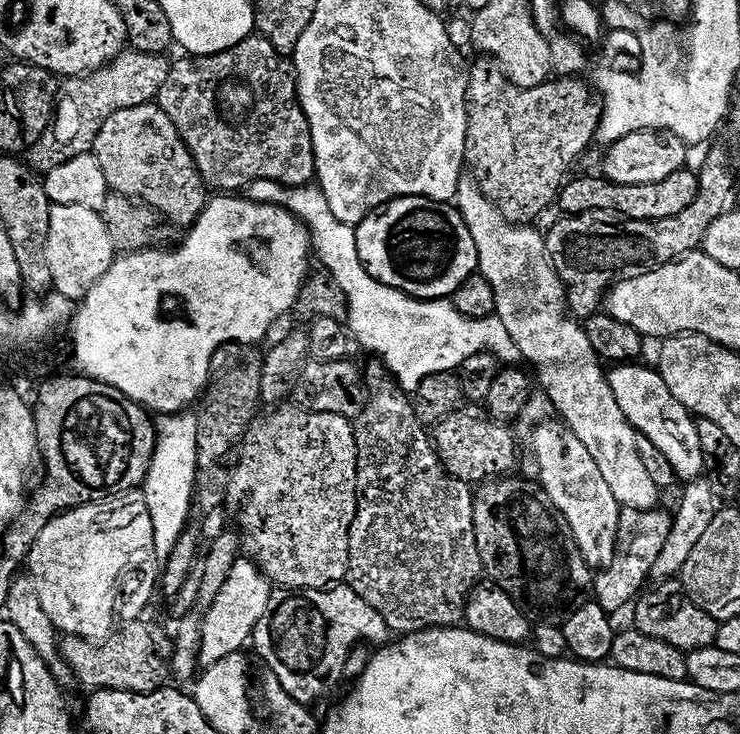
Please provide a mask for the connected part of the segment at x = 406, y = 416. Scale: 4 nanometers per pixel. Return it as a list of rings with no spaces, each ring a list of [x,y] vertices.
[[[388,382],[381,392],[371,393],[368,407],[355,421],[356,449],[358,450],[358,470],[356,471],[356,490],[358,493],[358,507],[356,517],[352,523],[350,534],[350,562],[348,563],[348,580],[350,586],[363,598],[388,624],[393,633],[413,634],[415,632],[427,632],[431,628],[454,628],[465,623],[464,611],[468,605],[468,599],[477,584],[481,583],[484,567],[478,554],[478,542],[474,534],[474,492],[469,485],[460,480],[455,480],[440,462],[433,441],[426,433],[425,425],[416,417],[416,409],[413,401],[403,391],[398,390],[397,385]]]

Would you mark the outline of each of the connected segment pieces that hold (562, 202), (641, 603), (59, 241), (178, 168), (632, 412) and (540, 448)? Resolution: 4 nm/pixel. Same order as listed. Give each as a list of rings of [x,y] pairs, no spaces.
[[[691,170],[675,172],[666,182],[650,182],[646,186],[615,184],[596,176],[569,179],[561,187],[558,193],[558,208],[564,211],[565,217],[581,216],[587,212],[612,212],[616,216],[625,216],[628,220],[655,222],[682,214],[700,197],[700,177]]]
[[[671,578],[655,585],[656,589],[645,591],[635,601],[636,622],[634,628],[659,642],[666,642],[685,654],[716,647],[720,624],[706,610],[702,610],[686,594],[683,583]]]
[[[52,205],[50,234],[46,238],[46,262],[50,262],[52,287],[57,297],[65,296],[73,302],[83,300],[117,259],[116,247],[101,213],[86,206]]]
[[[159,103],[134,106],[130,110],[118,110],[118,114],[107,117],[101,123],[99,132],[96,133],[94,154],[102,166],[102,174],[106,174],[106,182],[112,192],[129,196],[149,204],[158,210],[177,229],[187,230],[195,224],[204,207],[210,199],[209,189],[203,177],[200,176],[198,166],[190,154],[184,139],[178,134],[174,122],[165,114]]]
[[[633,362],[613,367],[608,372],[608,381],[614,390],[614,398],[618,398],[618,406],[622,406],[622,414],[626,414],[633,428],[645,441],[662,450],[681,481],[701,479],[706,469],[702,442],[696,429],[697,421],[692,413],[686,410],[686,406],[682,406],[682,402],[678,402],[674,394],[670,394],[670,386],[666,386],[655,367],[639,368],[640,366],[639,363]]]
[[[563,423],[544,424],[536,432],[532,444],[536,447],[536,460],[540,463],[539,483],[550,502],[564,516],[576,544],[588,567],[593,570],[609,568],[616,557],[616,539],[620,529],[620,503],[610,491],[598,462],[582,446],[582,442]]]

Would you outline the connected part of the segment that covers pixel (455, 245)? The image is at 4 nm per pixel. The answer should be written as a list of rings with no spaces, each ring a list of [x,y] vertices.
[[[403,196],[391,200],[380,211],[371,212],[355,232],[354,243],[368,273],[378,282],[415,300],[446,300],[455,296],[470,277],[477,275],[480,267],[478,246],[474,246],[462,214],[448,202],[428,200],[425,196]]]

